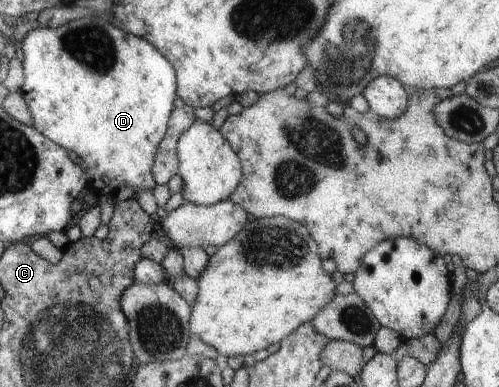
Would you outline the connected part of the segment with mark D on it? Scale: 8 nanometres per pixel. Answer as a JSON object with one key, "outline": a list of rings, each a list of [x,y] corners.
{"outline":[[[90,16],[81,17],[61,28],[37,27],[30,30],[26,35],[22,36],[24,83],[21,85],[20,93],[25,100],[29,112],[32,114],[32,126],[41,134],[44,134],[50,141],[56,145],[62,146],[69,152],[75,152],[75,156],[83,162],[84,176],[86,186],[102,201],[106,198],[114,197],[115,192],[123,186],[129,186],[138,193],[140,190],[152,190],[156,185],[152,166],[156,157],[156,152],[162,138],[166,135],[169,117],[174,109],[173,102],[176,96],[176,74],[173,65],[165,58],[153,44],[145,42],[143,38],[137,38],[133,34],[125,34],[123,30],[99,20],[99,18],[91,18]]]}

